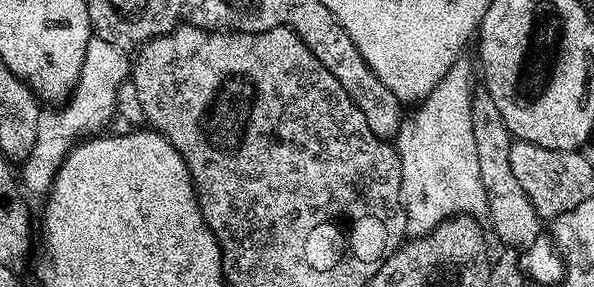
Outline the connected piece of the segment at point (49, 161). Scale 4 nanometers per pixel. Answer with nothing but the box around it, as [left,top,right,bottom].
[22,37,132,197]

